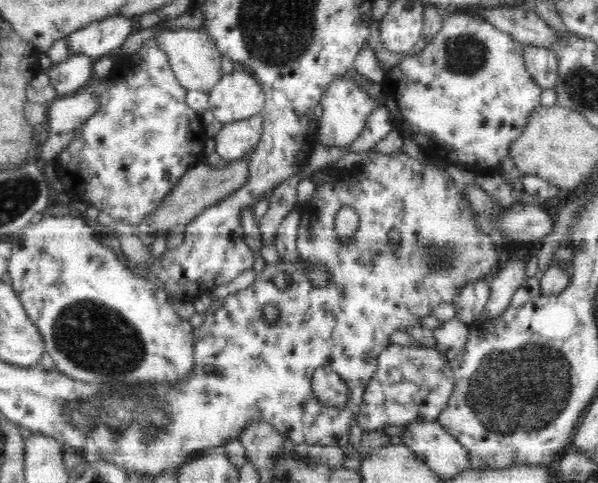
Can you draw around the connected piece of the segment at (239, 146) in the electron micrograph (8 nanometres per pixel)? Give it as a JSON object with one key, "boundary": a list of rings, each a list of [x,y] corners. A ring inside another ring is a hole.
{"boundary":[[[261,112],[252,117],[225,123],[215,138],[215,151],[223,161],[245,160],[261,140],[263,132]]]}

